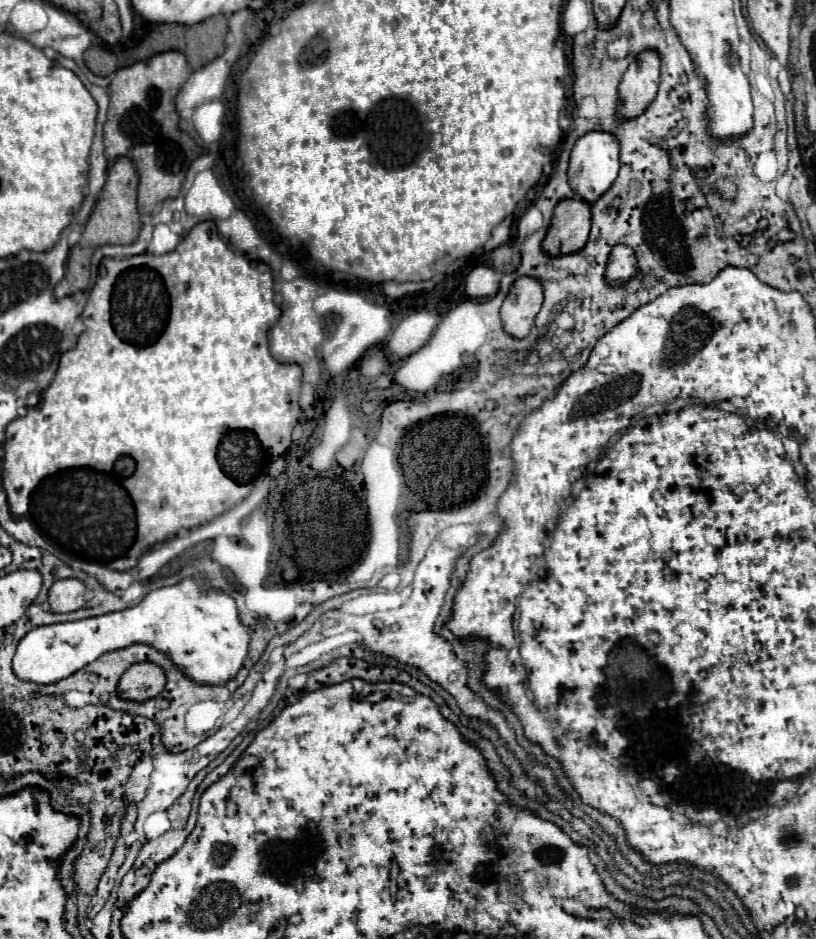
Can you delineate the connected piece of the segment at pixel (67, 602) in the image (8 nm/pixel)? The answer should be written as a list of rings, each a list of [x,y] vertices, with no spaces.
[[[75,578],[57,580],[49,588],[49,608],[51,612],[73,612],[79,610],[85,604],[85,584],[77,582]]]

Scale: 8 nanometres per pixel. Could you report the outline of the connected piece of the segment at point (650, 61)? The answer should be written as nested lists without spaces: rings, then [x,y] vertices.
[[[653,50],[641,52],[625,70],[619,82],[617,118],[637,118],[653,102],[659,88],[661,58]]]

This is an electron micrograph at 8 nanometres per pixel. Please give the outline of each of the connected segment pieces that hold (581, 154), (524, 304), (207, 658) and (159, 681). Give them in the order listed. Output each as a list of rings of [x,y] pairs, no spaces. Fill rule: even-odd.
[[[589,132],[581,136],[571,150],[571,162],[569,162],[569,186],[577,192],[579,198],[583,198],[587,204],[593,204],[597,198],[601,198],[611,184],[615,182],[619,172],[619,144],[613,138],[613,134],[605,132]]]
[[[519,278],[501,306],[503,330],[513,338],[525,338],[541,310],[543,294],[535,278]]]
[[[187,578],[175,586],[159,588],[149,592],[137,606],[121,610],[121,612],[111,612],[95,618],[85,618],[77,622],[63,622],[63,624],[49,624],[49,626],[39,626],[33,628],[29,634],[21,638],[21,644],[17,644],[17,652],[13,656],[13,672],[19,680],[25,682],[35,682],[35,684],[51,684],[59,682],[61,678],[71,676],[73,672],[81,670],[89,662],[97,660],[101,654],[127,648],[131,644],[147,644],[163,652],[185,676],[189,676],[193,682],[201,686],[223,686],[229,680],[233,680],[243,666],[243,660],[249,650],[249,632],[241,624],[237,616],[237,606],[231,596],[227,596],[221,590],[207,590],[201,592],[197,582]]]
[[[141,662],[131,666],[119,680],[117,692],[125,700],[145,702],[155,698],[165,688],[165,672],[151,662]]]

